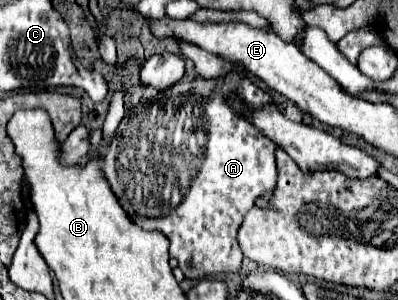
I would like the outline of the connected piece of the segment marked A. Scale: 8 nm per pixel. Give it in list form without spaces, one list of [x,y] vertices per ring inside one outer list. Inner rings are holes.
[[[234,66],[232,74],[220,82],[182,78],[172,88],[176,90],[174,110],[156,110],[160,112],[158,120],[152,120],[140,106],[132,108],[132,122],[118,126],[100,170],[130,220],[144,230],[158,230],[170,240],[170,256],[180,262],[186,278],[200,280],[216,272],[238,272],[242,266],[238,228],[246,212],[254,206],[254,200],[274,188],[278,170],[274,160],[276,146],[250,122],[236,116],[224,98],[238,94],[252,108],[264,106],[272,98],[254,86],[240,66]],[[142,112],[144,118],[140,120],[144,122],[136,118]],[[168,112],[178,114],[174,136],[180,138],[180,134],[186,134],[186,140],[182,136],[178,146],[174,144],[172,166],[170,162],[164,164],[166,158],[160,158],[164,152],[154,144],[154,134],[160,126],[166,126],[164,116]]]

